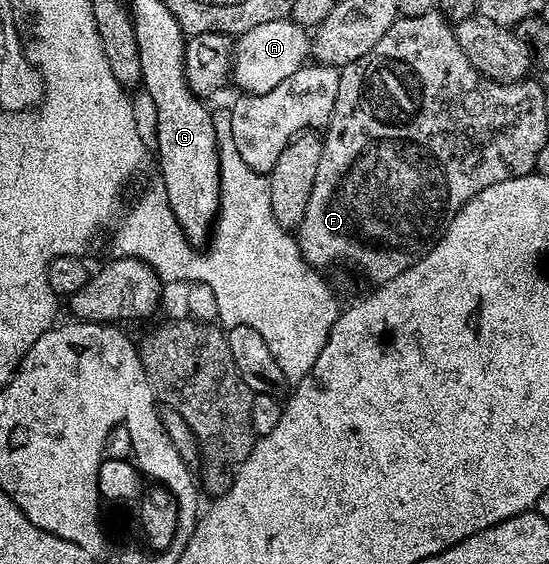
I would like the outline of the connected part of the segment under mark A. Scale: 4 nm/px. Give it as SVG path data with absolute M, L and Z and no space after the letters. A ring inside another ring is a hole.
M289 18L271 20L271 24L259 24L247 33L238 35L232 53L232 81L244 93L262 94L279 88L287 76L295 76L301 66L311 58L311 38L306 27L295 24Z

